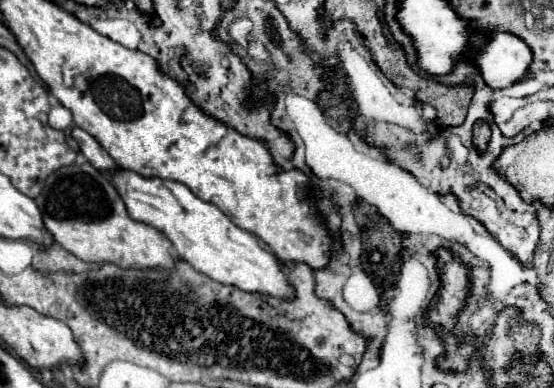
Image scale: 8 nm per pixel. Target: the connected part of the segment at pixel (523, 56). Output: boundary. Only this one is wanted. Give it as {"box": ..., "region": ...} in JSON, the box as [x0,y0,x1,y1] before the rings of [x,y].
{"box":[476,33,532,89],"region":[[[492,33],[484,49],[476,53],[476,65],[492,89],[504,89],[518,83],[530,61],[532,51],[528,45],[510,33]]]}

